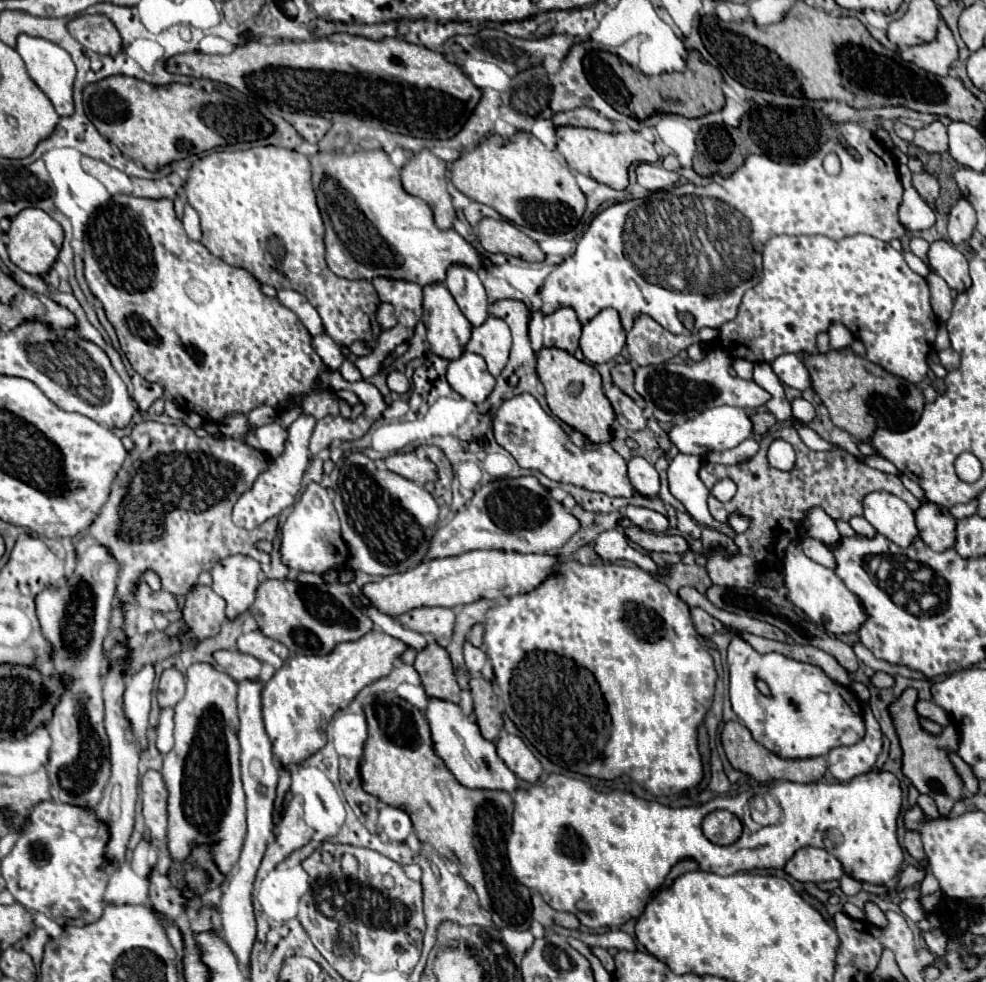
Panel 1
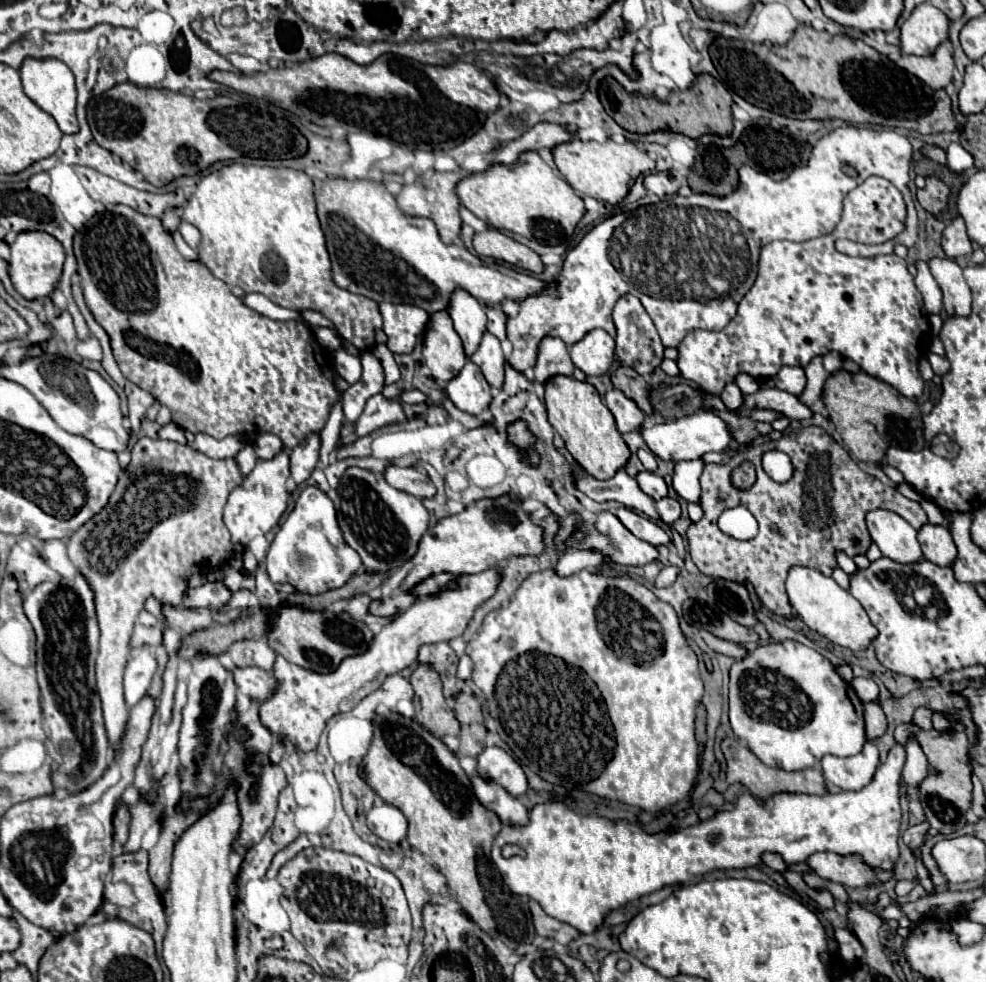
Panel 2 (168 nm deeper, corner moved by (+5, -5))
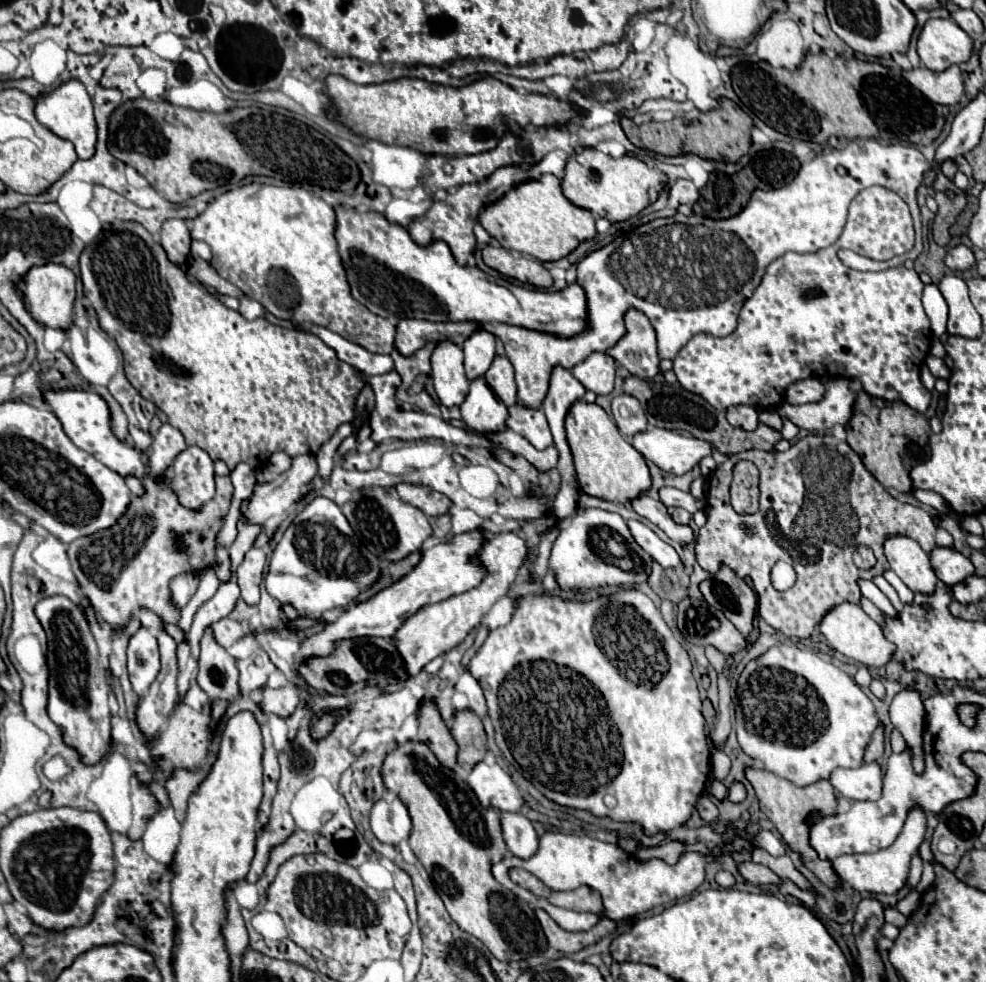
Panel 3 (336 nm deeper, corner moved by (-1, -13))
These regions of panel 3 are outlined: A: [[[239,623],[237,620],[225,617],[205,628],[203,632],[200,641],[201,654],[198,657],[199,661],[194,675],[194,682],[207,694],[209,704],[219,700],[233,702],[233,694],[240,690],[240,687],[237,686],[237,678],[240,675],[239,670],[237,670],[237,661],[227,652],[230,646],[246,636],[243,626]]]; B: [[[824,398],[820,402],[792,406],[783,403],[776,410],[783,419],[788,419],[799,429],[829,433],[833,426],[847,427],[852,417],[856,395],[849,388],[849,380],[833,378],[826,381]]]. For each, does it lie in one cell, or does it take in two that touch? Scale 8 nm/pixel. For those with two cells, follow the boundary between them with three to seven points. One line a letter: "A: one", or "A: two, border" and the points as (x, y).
A: two, border (211, 626), (214, 639), (226, 649)
B: one

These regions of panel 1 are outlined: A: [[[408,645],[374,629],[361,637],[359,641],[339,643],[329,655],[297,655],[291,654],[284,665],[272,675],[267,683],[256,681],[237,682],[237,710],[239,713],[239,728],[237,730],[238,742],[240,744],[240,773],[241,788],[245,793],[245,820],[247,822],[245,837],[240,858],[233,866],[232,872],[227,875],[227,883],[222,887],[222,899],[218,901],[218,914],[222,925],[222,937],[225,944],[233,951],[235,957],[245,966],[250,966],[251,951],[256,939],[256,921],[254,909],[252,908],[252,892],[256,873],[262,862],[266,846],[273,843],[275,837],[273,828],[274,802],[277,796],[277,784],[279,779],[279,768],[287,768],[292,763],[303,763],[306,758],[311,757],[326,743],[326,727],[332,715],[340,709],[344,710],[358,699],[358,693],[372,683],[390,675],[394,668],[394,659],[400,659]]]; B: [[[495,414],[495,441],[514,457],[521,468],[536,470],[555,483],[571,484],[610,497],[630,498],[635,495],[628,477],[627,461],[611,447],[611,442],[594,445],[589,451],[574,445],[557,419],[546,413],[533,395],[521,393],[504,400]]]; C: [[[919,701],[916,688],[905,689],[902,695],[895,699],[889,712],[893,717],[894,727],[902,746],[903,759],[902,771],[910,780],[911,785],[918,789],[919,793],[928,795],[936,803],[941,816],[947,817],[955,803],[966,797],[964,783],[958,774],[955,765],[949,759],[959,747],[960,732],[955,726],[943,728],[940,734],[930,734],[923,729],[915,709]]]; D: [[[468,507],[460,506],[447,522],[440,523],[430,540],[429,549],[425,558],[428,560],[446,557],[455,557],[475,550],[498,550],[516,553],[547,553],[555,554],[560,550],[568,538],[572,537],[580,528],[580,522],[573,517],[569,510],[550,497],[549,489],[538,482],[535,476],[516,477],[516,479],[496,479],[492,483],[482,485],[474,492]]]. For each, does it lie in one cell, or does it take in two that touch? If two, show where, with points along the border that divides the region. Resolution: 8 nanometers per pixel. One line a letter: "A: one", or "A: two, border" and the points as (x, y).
A: two, border (262, 684), (260, 703), (263, 725), (271, 743), (272, 754), (279, 767)
B: one
C: one
D: one

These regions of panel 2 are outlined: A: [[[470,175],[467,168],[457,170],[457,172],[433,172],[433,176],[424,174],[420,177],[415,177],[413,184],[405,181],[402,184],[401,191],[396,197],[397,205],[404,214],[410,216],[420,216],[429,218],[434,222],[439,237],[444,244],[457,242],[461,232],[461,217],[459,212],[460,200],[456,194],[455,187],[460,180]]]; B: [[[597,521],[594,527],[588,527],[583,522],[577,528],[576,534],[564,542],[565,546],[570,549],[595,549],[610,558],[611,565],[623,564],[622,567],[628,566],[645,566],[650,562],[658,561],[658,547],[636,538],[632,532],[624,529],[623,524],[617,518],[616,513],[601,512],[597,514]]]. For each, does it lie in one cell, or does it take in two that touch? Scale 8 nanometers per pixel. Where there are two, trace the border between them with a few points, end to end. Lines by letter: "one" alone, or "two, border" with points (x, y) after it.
A: one
B: one

